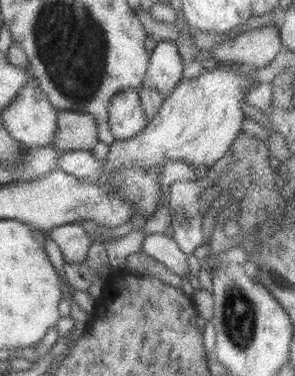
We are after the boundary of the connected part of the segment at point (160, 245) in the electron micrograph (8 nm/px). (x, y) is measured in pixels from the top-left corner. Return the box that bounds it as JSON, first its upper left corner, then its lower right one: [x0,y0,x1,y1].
[140,233,189,277]

